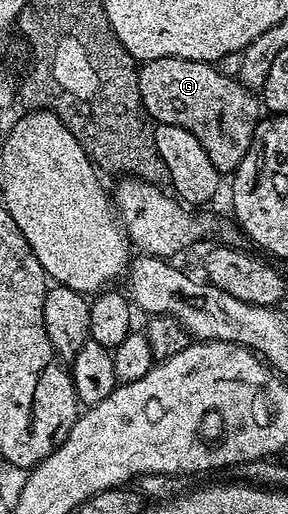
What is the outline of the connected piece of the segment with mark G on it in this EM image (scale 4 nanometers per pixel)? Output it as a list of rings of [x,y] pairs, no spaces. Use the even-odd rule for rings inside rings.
[[[173,56],[146,60],[139,65],[138,90],[145,112],[156,124],[190,130],[216,169],[232,174],[250,150],[254,130],[262,119],[262,104],[235,75],[227,76],[216,68],[212,62]]]

